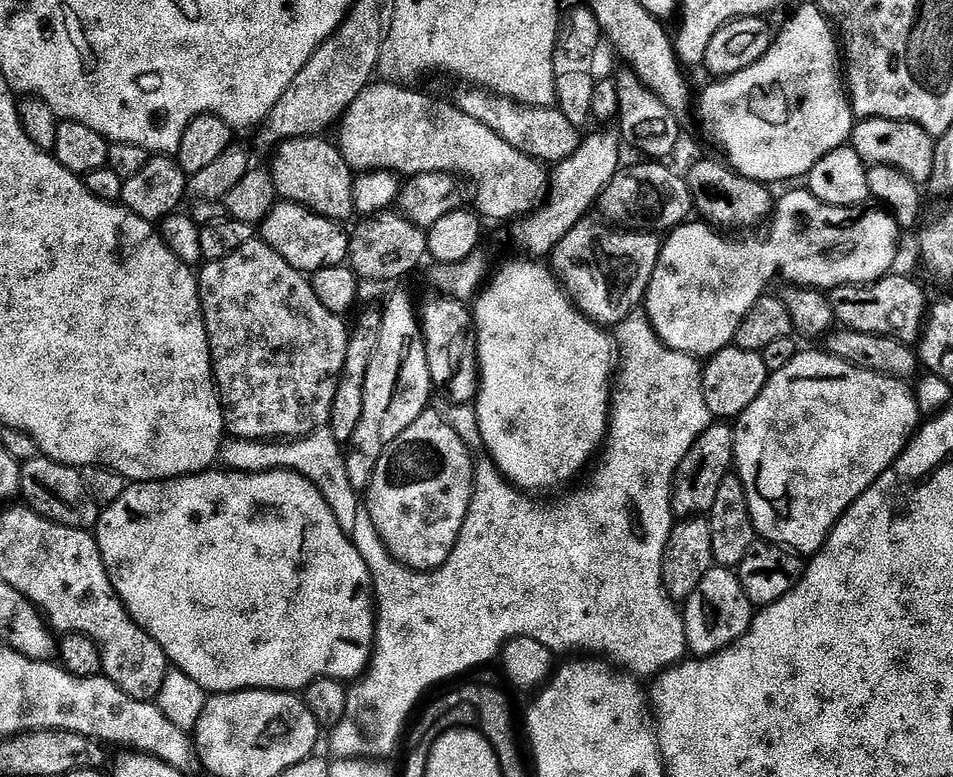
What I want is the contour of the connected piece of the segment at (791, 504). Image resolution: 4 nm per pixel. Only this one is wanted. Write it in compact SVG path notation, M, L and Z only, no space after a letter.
M797 351L794 362L783 370L771 373L758 398L750 402L750 406L734 424L734 468L741 482L746 486L746 498L750 502L750 514L756 527L757 537L763 538L770 544L778 544L781 548L789 549L797 554L815 554L824 547L832 527L846 514L846 510L866 489L878 479L892 463L899 458L900 453L908 446L921 423L920 408L916 405L913 389L905 381L891 380L873 372L850 366L846 361L838 359L827 351L804 352Z

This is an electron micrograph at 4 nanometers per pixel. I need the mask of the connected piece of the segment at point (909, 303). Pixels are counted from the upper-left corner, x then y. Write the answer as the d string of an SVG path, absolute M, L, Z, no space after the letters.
M889 274L874 284L846 284L842 288L831 289L833 315L839 323L840 320L844 323L841 325L847 326L853 332L893 336L895 340L900 340L904 344L915 345L915 340L919 338L920 331L924 328L924 292L914 281L912 276Z

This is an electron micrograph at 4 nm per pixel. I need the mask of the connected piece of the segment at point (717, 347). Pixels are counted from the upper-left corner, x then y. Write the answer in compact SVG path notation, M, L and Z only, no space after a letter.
M685 222L667 233L668 241L663 241L660 259L648 283L646 315L666 346L697 358L711 358L735 341L742 318L760 300L765 288L759 274L744 261L743 254L735 252L717 229L704 222L692 223Z

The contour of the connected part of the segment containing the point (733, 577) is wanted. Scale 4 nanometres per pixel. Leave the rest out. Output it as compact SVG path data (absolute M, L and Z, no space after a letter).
M714 566L698 582L698 590L683 601L682 615L684 618L684 633L688 643L688 652L693 657L715 656L724 648L729 648L742 634L746 634L752 625L754 606L750 598L746 598L746 590L742 590L740 577L735 571Z

